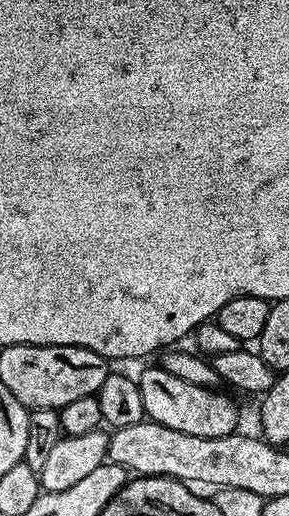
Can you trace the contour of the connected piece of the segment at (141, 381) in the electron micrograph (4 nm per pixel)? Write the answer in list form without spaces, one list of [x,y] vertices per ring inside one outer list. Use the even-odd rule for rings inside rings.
[[[152,364],[149,370],[142,371],[140,378],[138,377],[138,385],[145,415],[153,422],[162,424],[166,428],[174,428],[178,432],[186,432],[190,436],[202,436],[203,438],[217,438],[237,433],[236,421],[239,420],[240,414],[236,411],[235,400],[231,398],[233,395],[223,389],[186,384],[186,380],[178,380],[178,376],[170,376],[170,372],[166,372],[159,364]]]

